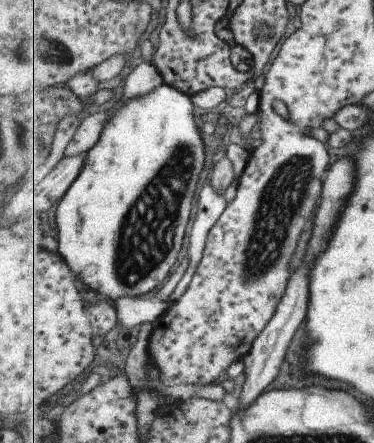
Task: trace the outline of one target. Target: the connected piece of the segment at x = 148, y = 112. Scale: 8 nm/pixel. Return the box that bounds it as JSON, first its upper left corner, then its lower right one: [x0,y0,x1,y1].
[48,83,206,302]

